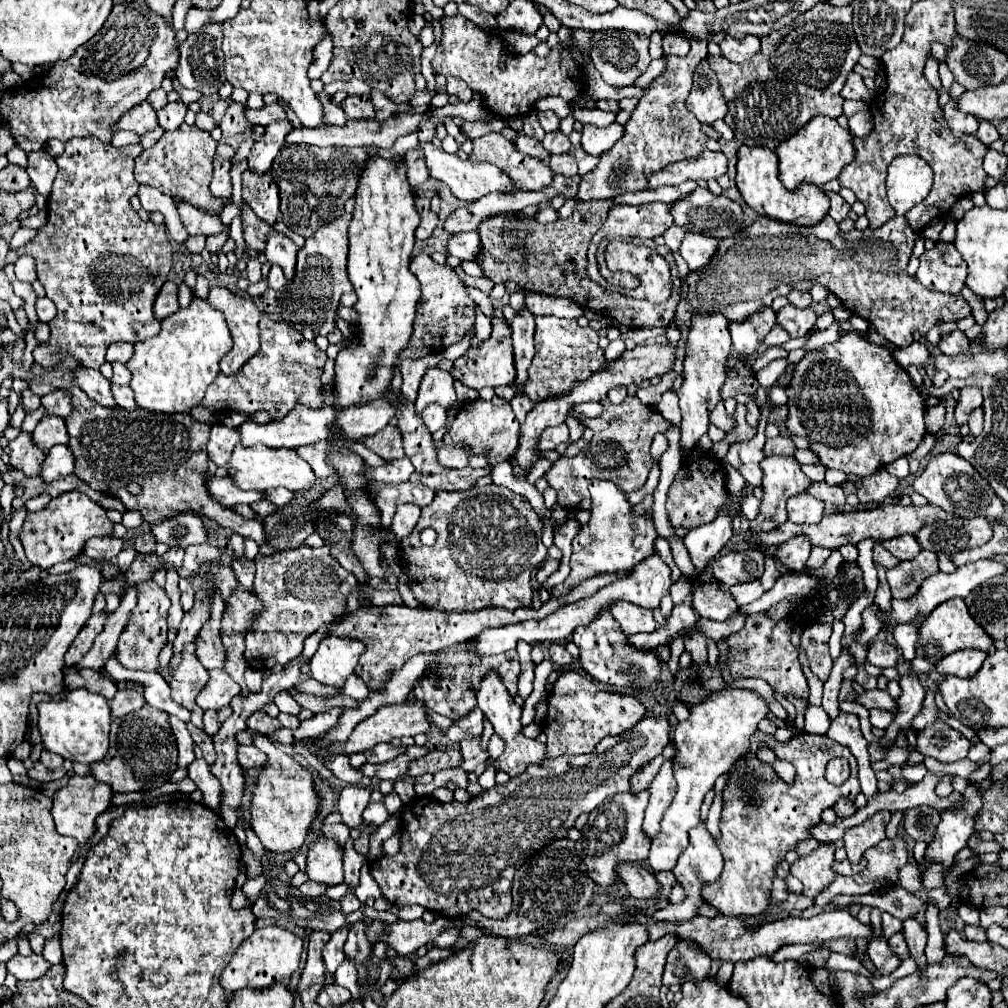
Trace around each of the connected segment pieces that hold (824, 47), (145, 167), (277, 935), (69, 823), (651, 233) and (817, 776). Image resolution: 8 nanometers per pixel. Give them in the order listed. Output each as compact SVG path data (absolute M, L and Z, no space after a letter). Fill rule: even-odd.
M827 2L815 4L813 10L797 16L789 26L781 30L773 30L771 34L761 38L761 50L749 62L735 64L721 56L707 56L711 68L715 70L721 94L727 100L729 112L725 116L727 126L735 132L735 138L747 146L765 146L775 150L781 142L789 140L803 124L807 124L813 116L825 114L837 118L843 112L841 88L847 80L847 74L861 58L861 48L855 40L853 32L853 8L851 6L831 6Z
M181 124L173 132L165 132L157 144L149 150L143 150L135 158L135 178L143 186L153 186L171 198L181 198L195 208L203 208L209 214L219 214L225 204L231 200L217 200L209 192L209 180L213 176L213 156L217 142L209 132L199 130L197 126Z
M279 926L257 928L249 938L245 938L229 966L221 974L221 986L227 992L237 992L241 988L269 988L273 984L285 984L291 974L299 968L299 958L303 952L303 940L293 932Z
M71 776L69 784L65 788L61 788L55 796L53 796L53 808L51 814L55 818L55 828L59 834L63 836L73 836L77 838L77 842L83 846L97 830L95 826L95 818L107 810L111 806L111 788L103 782L99 782L95 776Z
M663 202L643 204L643 206L613 206L603 228L593 236L589 244L589 274L597 280L597 260L595 252L603 236L631 236L629 240L655 238L673 226L673 216L669 206Z
M755 732L751 736L751 748L749 752L741 758L745 760L745 768L739 768L737 764L729 770L729 778L725 784L725 792L723 792L723 814L721 814L721 836L717 838L717 846L723 854L723 872L717 878L717 882L713 884L705 884L701 890L703 900L717 908L717 912L727 914L727 916L761 916L771 908L771 884L775 878L775 868L785 860L785 854L789 850L795 848L795 844L799 840L809 838L809 828L813 824L821 822L821 812L827 808L833 808L835 802L839 798L849 798L855 800L855 796L861 792L859 790L859 780L857 780L857 760L855 756L849 752L849 748L841 746L839 742L831 740L827 734L805 734L803 736L793 736L789 742L777 742L773 736L765 736L763 732ZM763 744L767 744L777 760L787 760L795 766L795 782L787 784L783 782L777 772L773 770L771 764L761 762L755 756L755 750L759 750ZM831 758L847 758L851 764L851 776L847 782L843 782L841 786L829 784L825 780L825 766Z

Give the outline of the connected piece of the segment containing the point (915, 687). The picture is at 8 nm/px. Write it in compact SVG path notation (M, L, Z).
M905 674L905 676L901 676L899 684L901 684L901 690L903 690L901 698L897 700L897 702L901 702L901 706L899 706L901 714L897 714L895 720L891 722L891 726L887 728L887 734L881 740L883 746L889 746L895 740L899 728L907 728L907 730L911 728L911 720L921 712L921 704L923 704L923 698L925 698L925 690L923 690L917 676Z

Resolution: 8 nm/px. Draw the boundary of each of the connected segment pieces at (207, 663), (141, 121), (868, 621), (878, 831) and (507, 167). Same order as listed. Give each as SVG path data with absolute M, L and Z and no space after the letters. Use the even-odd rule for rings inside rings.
M213 592L213 600L209 602L209 620L205 622L205 628L201 628L195 646L197 646L197 656L201 664L211 670L211 668L223 668L225 652L221 648L219 640L219 624L221 624L221 614L225 608L225 602L219 598L219 592Z
M147 102L137 104L137 108L131 108L121 120L115 124L117 130L133 130L137 134L145 134L153 128L157 128L157 112Z
M873 604L873 606L869 606L869 608L865 608L863 610L863 634L859 636L859 644L863 644L863 646L867 646L877 634L879 634L879 630L881 630L881 622L879 622L879 618L877 618L877 614L875 614L875 610L877 610L877 604Z
M881 810L881 812L875 812L863 824L845 830L843 840L845 840L845 850L847 850L851 864L857 864L867 848L879 844L885 838L885 826L889 818L891 818L891 812Z
M501 134L475 138L469 160L495 164L517 184L517 190L543 190L553 180L553 172L545 162L517 152L515 144Z

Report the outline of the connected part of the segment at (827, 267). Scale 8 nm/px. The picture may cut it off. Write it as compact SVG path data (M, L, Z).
M825 216L815 226L795 226L789 222L779 222L773 218L759 218L755 224L743 228L737 236L727 238L719 244L717 254L709 262L707 268L701 268L699 272L689 272L687 284L689 294L687 302L681 302L675 312L675 326L681 326L691 322L691 316L695 312L721 312L727 316L729 322L745 320L753 312L757 312L759 306L769 306L773 298L787 296L791 290L809 290L811 284L825 286L831 294L835 294L841 304L867 320L877 332L887 338L889 342L897 346L907 346L913 342L913 332L919 330L921 336L925 336L935 324L947 322L947 320L963 320L971 314L971 306L961 294L941 294L927 290L921 286L913 276L907 274L909 256L913 252L913 242L917 238L917 232L913 232L905 220L905 216L897 216L889 222L885 222L881 228L871 230L849 230L843 232L835 220L829 220Z

